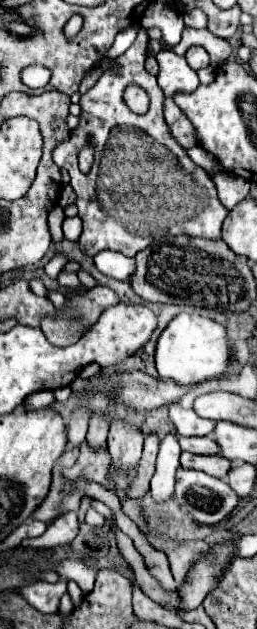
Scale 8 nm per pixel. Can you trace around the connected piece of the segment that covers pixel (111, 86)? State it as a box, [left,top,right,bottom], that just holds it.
[51,28,229,256]

